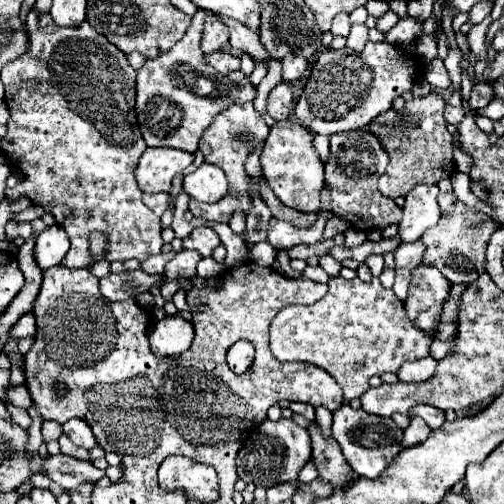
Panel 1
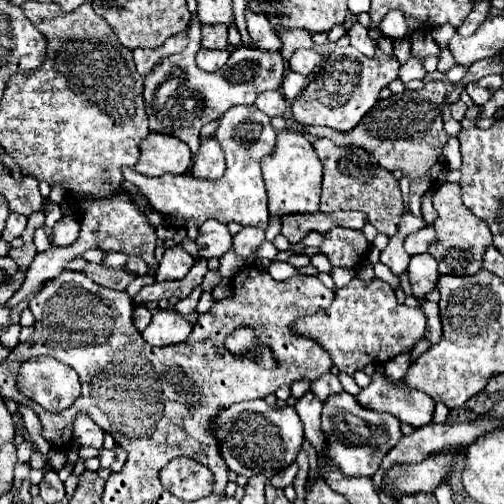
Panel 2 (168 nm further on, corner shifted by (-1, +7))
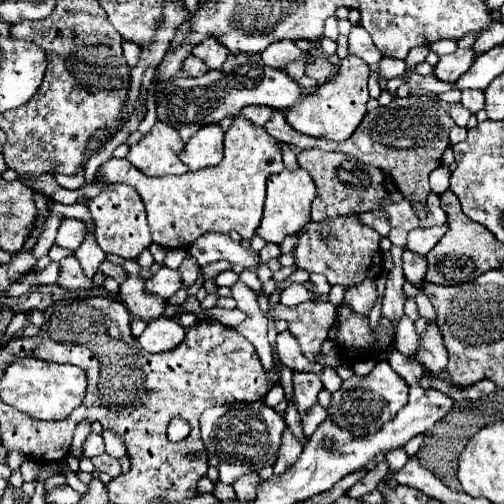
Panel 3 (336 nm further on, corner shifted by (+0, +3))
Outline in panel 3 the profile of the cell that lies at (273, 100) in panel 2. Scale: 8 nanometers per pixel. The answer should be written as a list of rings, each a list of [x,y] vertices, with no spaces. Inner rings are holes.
[[[248,106],[242,112],[242,116],[246,116],[248,120],[252,120],[258,126],[264,126],[272,118],[272,114],[274,114],[272,108],[266,108],[266,106]]]

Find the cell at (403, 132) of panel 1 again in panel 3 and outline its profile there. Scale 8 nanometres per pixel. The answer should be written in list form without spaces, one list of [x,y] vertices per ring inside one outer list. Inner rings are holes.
[[[410,94],[406,98],[394,98],[388,106],[378,106],[376,110],[368,112],[368,116],[364,116],[364,124],[356,128],[356,136],[350,136],[340,144],[322,138],[312,138],[294,130],[286,122],[284,112],[280,110],[274,112],[268,124],[264,124],[266,132],[278,142],[294,144],[298,148],[322,148],[344,152],[348,156],[362,160],[364,164],[386,170],[398,184],[404,198],[412,198],[416,202],[426,202],[426,196],[430,194],[428,176],[442,164],[442,152],[448,148],[448,132],[452,126],[452,118],[448,116],[444,102],[428,94]]]

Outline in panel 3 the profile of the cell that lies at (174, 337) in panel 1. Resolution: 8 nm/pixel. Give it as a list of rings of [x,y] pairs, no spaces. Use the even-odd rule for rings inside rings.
[[[168,316],[152,320],[138,338],[140,346],[146,352],[166,352],[176,348],[182,340],[184,340],[184,328],[178,324],[178,320]]]

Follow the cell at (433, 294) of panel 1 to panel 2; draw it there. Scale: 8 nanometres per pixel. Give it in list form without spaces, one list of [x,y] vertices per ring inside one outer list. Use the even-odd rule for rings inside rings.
[[[427,252],[411,256],[407,274],[409,274],[409,280],[411,280],[413,296],[417,300],[423,300],[423,296],[437,286],[437,278],[439,278],[437,260],[433,260],[433,256],[429,256]]]

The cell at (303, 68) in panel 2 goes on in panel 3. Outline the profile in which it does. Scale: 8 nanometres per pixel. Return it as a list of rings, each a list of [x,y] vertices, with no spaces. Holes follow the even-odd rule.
[[[314,56],[314,62],[306,64],[306,76],[314,78],[318,82],[326,82],[336,74],[336,66],[324,58],[324,56]]]

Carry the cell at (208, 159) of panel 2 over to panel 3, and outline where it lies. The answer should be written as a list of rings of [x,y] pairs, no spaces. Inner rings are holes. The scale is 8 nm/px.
[[[218,124],[204,126],[200,132],[196,132],[196,136],[192,136],[192,140],[188,140],[184,152],[180,152],[180,160],[188,166],[190,172],[216,166],[224,158],[222,140],[224,132]]]

